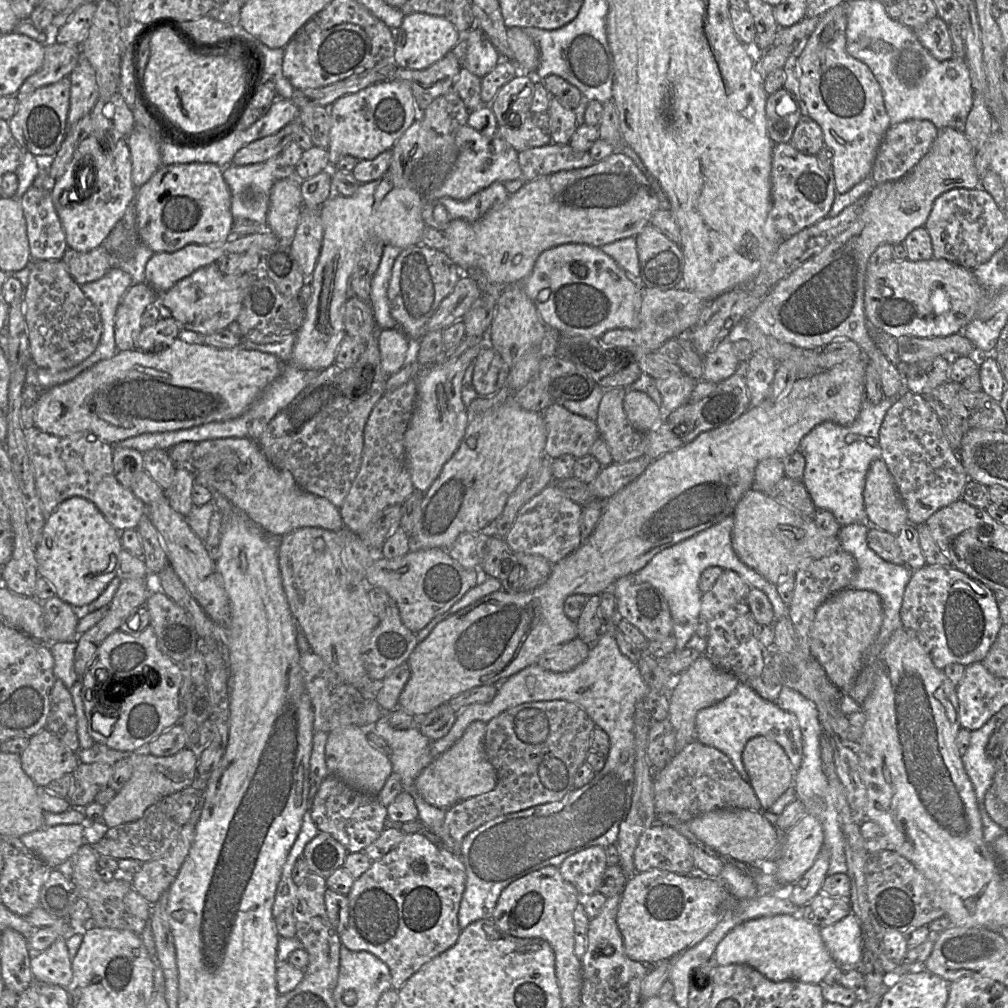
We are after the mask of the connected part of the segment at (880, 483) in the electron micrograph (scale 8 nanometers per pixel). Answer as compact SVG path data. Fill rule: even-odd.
M875 459L868 469L863 500L870 525L896 536L908 523L905 504L883 459Z

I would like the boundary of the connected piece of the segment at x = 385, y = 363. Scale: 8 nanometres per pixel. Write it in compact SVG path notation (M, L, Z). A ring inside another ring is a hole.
M398 327L379 330L378 345L382 369L387 376L395 374L410 355L407 335Z

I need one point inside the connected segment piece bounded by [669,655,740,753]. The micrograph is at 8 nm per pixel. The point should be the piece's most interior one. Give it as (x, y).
(702, 685)

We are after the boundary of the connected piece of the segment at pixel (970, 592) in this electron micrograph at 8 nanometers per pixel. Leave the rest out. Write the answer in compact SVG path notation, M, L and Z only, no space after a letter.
M925 565L914 570L903 594L900 610L902 627L912 632L930 655L936 668L943 670L952 663L965 667L981 662L987 655L1002 626L994 593L977 579L953 566Z

